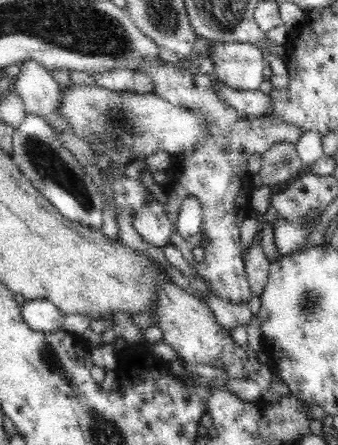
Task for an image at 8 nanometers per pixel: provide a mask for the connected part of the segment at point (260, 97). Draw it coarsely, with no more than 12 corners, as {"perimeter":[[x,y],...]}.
{"perimeter":[[218,80],[219,93],[239,116],[266,115],[272,107],[262,91],[236,91]]}

